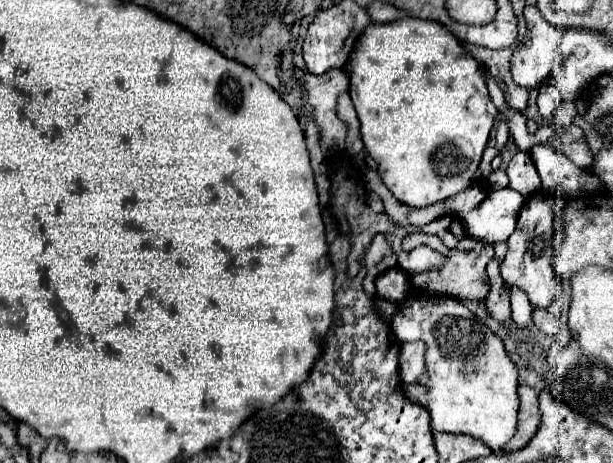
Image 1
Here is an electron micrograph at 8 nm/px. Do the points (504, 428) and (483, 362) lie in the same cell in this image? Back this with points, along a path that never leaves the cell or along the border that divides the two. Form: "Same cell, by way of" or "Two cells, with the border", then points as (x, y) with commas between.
Same cell, by way of (486, 394)

